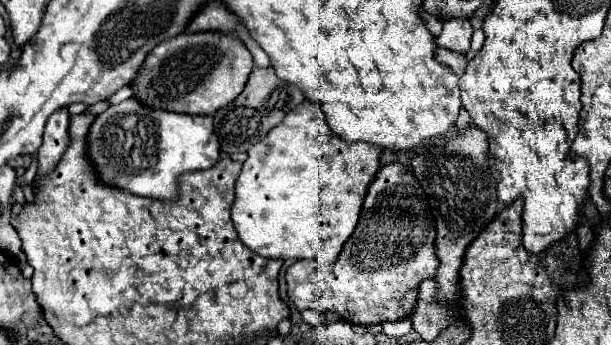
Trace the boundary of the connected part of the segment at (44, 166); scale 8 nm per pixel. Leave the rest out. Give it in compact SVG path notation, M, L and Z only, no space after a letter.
M62 107L60 111L54 111L50 115L44 127L44 143L38 149L38 175L34 183L38 183L44 175L48 175L56 167L64 151L68 149L68 143L70 143L68 123L70 123L68 107Z

